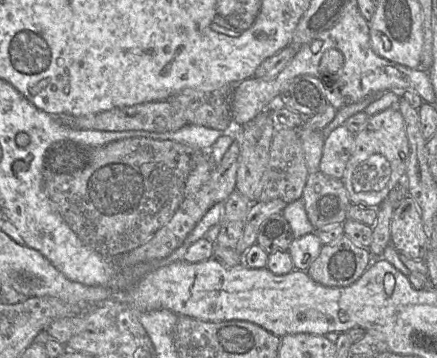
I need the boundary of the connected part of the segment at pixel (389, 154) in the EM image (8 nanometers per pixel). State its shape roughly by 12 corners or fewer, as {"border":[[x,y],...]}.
{"border":[[398,108],[355,134],[341,179],[351,203],[379,207],[409,154]]}

